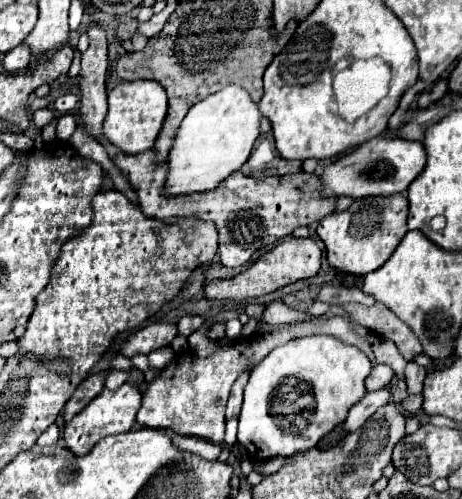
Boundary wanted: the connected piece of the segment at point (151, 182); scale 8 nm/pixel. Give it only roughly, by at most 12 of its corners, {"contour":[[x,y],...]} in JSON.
{"contour":[[154,150],[116,166],[150,218],[216,224],[224,266],[336,210],[320,176],[228,176],[162,196]]}

